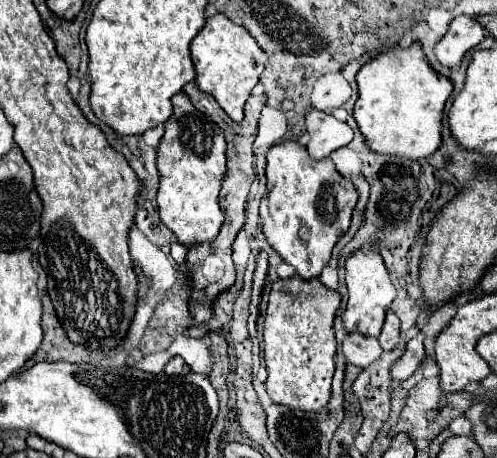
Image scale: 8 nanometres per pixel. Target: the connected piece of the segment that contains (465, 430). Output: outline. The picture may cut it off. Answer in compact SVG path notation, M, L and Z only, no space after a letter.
M458 416L458 418L454 418L452 422L450 422L450 426L448 426L450 430L452 430L452 434L462 434L462 436L466 436L466 434L472 434L472 422L466 418L466 416Z

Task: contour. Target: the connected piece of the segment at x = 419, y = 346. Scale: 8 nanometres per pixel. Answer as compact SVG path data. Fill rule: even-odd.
M418 332L408 344L406 344L406 352L402 354L400 360L396 360L392 364L392 376L394 380L406 380L408 376L412 376L416 372L416 368L420 366L420 362L424 360L426 352L424 352L424 332Z

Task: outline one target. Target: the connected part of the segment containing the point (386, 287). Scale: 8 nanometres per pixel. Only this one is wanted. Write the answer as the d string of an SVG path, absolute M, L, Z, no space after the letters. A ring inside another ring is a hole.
M362 246L346 258L346 286L348 286L348 304L342 316L348 332L360 332L368 336L378 336L384 326L384 316L392 300L396 298L396 288L390 280L390 272L376 246Z

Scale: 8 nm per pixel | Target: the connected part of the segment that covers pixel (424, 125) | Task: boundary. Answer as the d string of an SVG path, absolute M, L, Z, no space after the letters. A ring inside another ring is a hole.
M414 42L410 48L394 46L372 58L360 68L356 82L360 96L354 104L354 118L366 136L366 146L378 154L406 156L412 160L436 152L442 142L444 104L454 86L446 76L432 70L420 42Z

